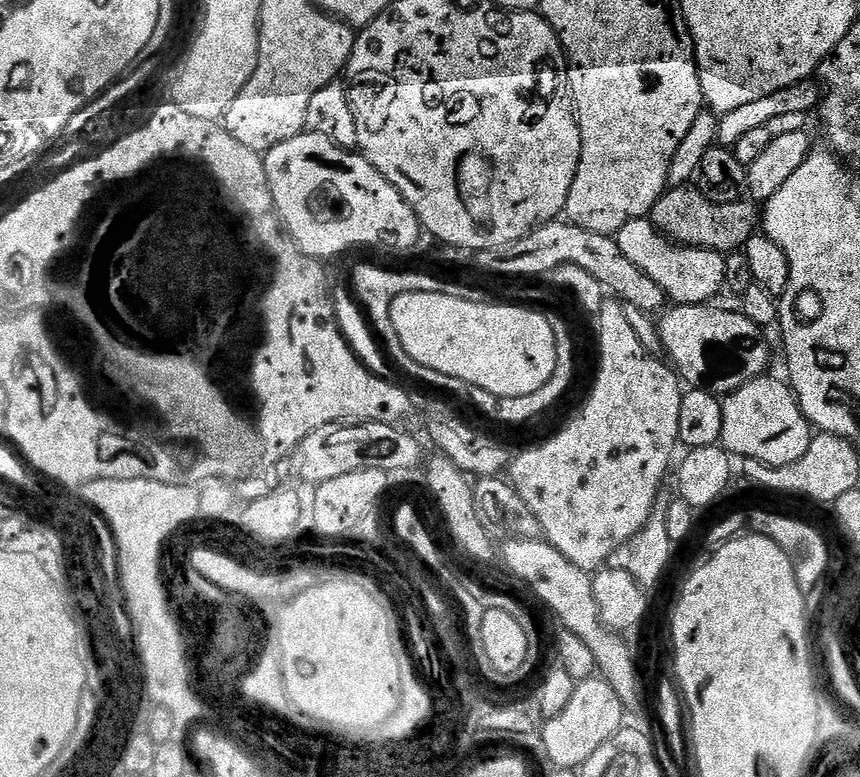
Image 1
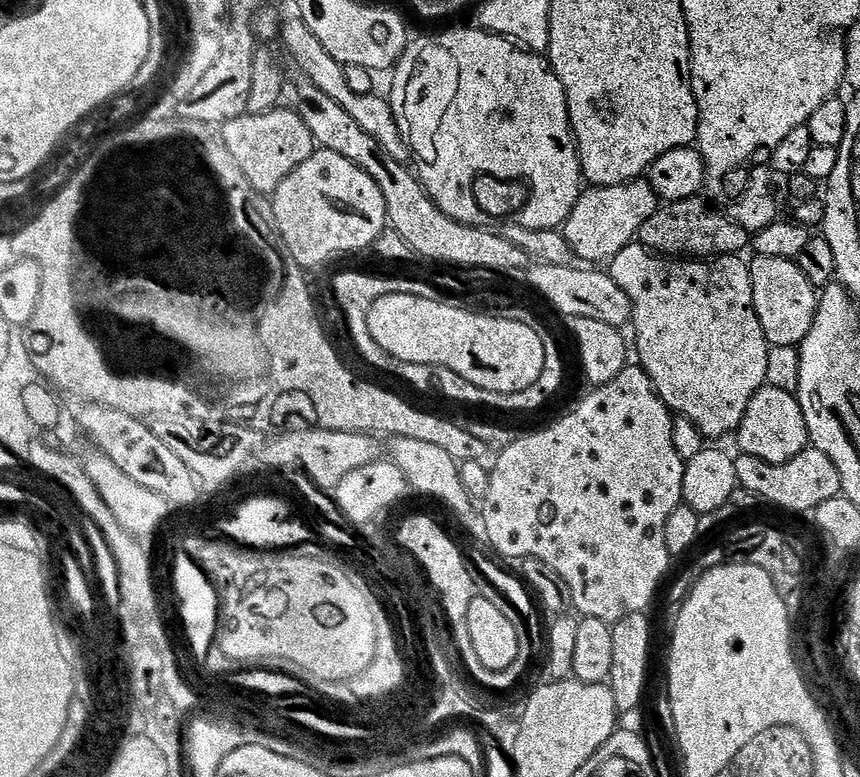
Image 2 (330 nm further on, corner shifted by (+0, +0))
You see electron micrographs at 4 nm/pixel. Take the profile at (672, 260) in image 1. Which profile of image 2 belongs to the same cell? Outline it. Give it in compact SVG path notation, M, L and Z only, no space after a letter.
M633 242L624 247L616 257L610 262L610 274L632 303L631 327L636 327L636 344L634 340L634 352L640 355L638 360L639 367L650 378L650 382L656 387L656 392L662 398L662 402L676 416L685 416L690 418L698 426L698 430L705 438L712 436L731 437L736 429L740 427L742 418L746 414L746 406L750 406L750 398L754 398L756 391L765 387L767 378L767 356L769 350L768 339L766 334L762 334L762 322L758 322L758 314L754 310L754 298L752 297L752 283L748 273L748 264L740 261L739 255L718 256L715 258L669 258L661 256L650 249L645 248L639 242Z

